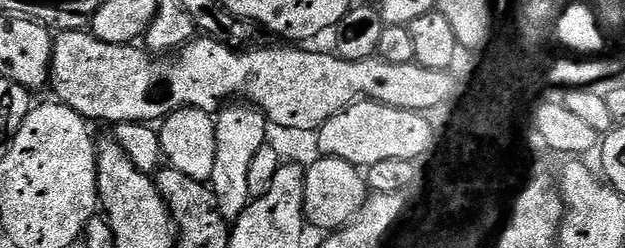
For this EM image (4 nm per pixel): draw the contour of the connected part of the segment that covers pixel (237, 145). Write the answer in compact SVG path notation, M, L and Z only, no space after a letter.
M227 104L218 111L215 118L215 135L217 136L217 156L213 160L213 176L210 188L217 196L221 216L228 220L241 217L251 205L253 199L249 192L249 163L257 156L257 148L268 145L267 115L254 104Z

